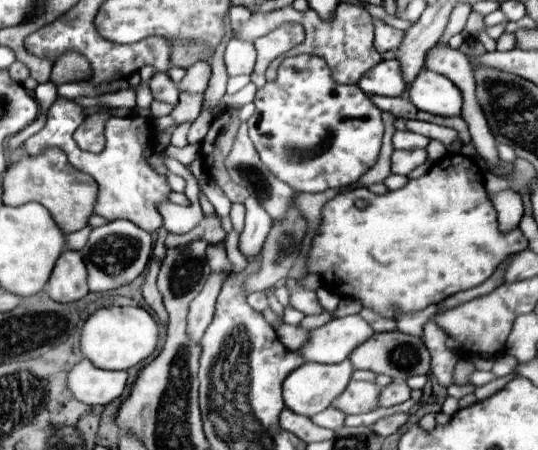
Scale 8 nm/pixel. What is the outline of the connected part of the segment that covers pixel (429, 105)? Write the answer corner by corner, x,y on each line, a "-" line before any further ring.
422,69
414,79
414,83
408,87
408,93
410,93
410,101
422,111
444,117
460,115
460,107
462,107
460,91
450,79
434,71

